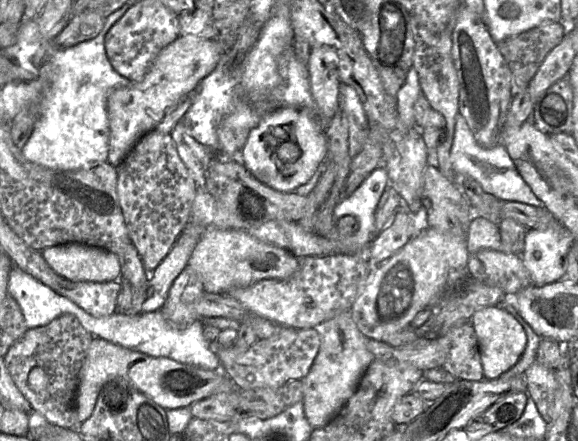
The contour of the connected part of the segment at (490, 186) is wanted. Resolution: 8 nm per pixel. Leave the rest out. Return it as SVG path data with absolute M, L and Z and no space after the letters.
M458 114L455 124L454 139L451 147L453 169L460 178L475 179L483 191L495 196L502 202L519 202L534 207L543 207L542 201L533 193L518 172L505 146L499 142L492 148L483 148L475 140L466 120Z

